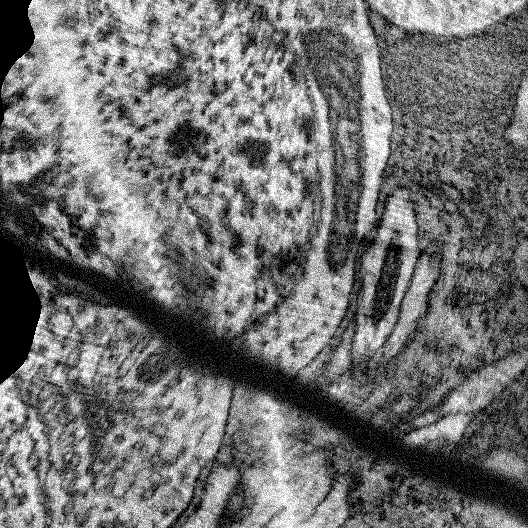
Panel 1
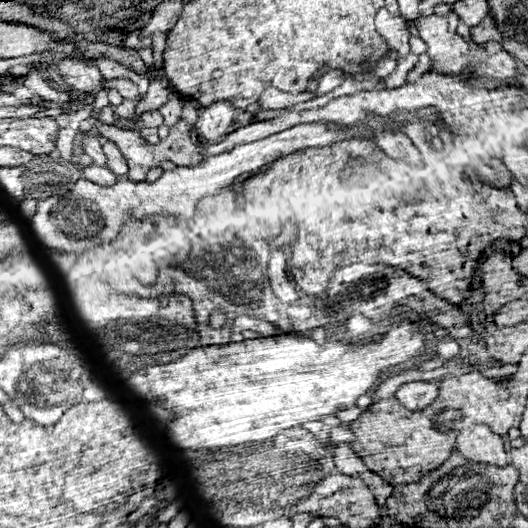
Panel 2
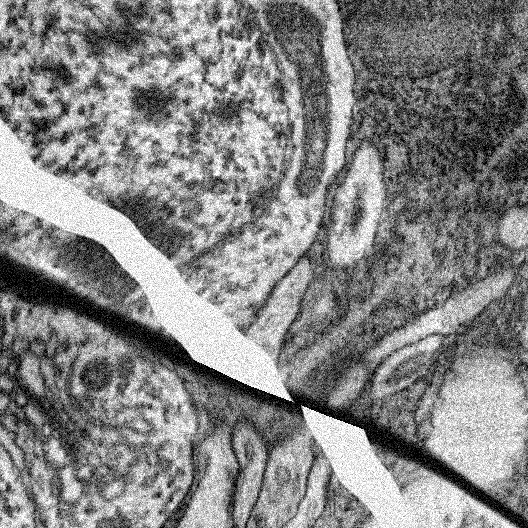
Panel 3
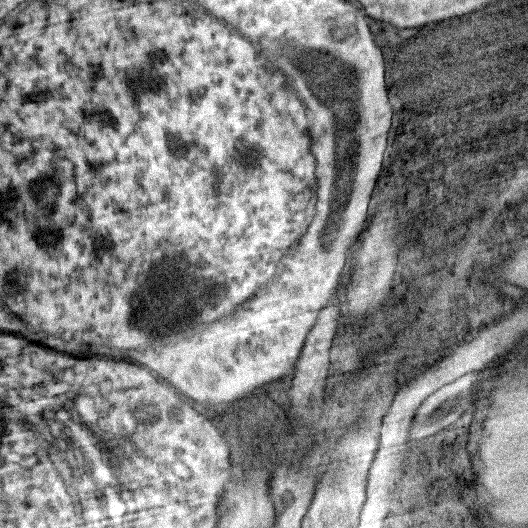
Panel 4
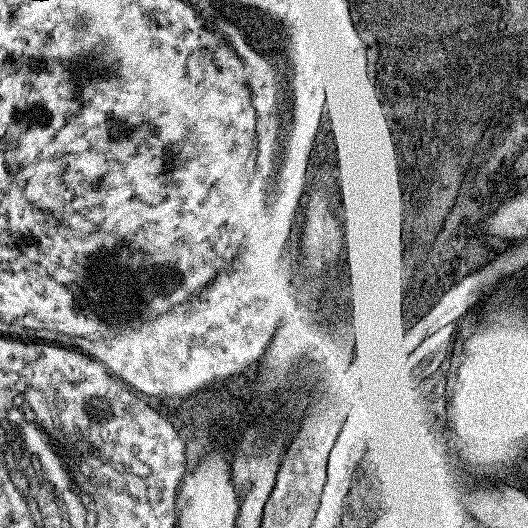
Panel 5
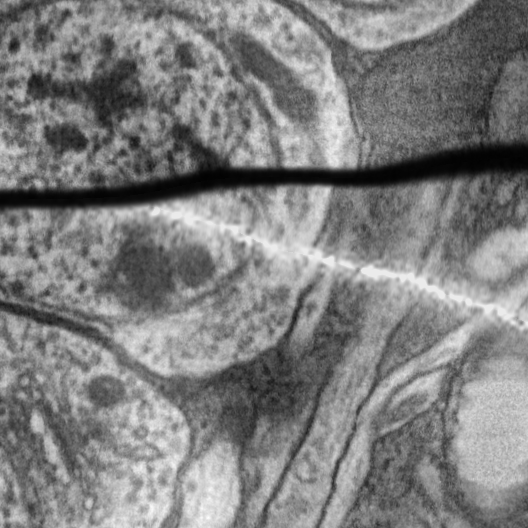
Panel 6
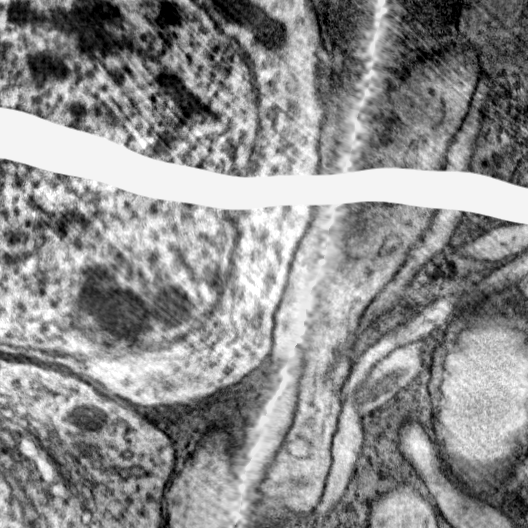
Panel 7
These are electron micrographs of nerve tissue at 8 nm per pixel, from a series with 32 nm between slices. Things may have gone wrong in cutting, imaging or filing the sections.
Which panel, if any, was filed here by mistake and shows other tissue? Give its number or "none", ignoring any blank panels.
2

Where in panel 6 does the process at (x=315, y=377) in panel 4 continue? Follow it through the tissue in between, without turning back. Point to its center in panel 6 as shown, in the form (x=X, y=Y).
(x=314, y=305)

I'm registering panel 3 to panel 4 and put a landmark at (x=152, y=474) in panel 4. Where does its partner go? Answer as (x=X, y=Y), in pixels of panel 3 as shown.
(x=113, y=441)

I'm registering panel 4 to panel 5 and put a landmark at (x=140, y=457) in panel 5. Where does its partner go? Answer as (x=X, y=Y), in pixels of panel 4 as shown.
(x=182, y=460)

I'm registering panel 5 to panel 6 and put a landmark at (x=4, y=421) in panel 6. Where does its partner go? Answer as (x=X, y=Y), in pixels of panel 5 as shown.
(x=0, y=444)

